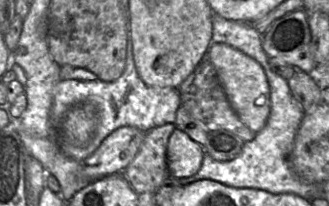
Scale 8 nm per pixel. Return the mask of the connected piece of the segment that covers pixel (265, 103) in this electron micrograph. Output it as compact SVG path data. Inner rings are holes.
M211 42L207 55L232 108L249 129L259 133L270 114L270 88L264 68L250 56L223 43Z

